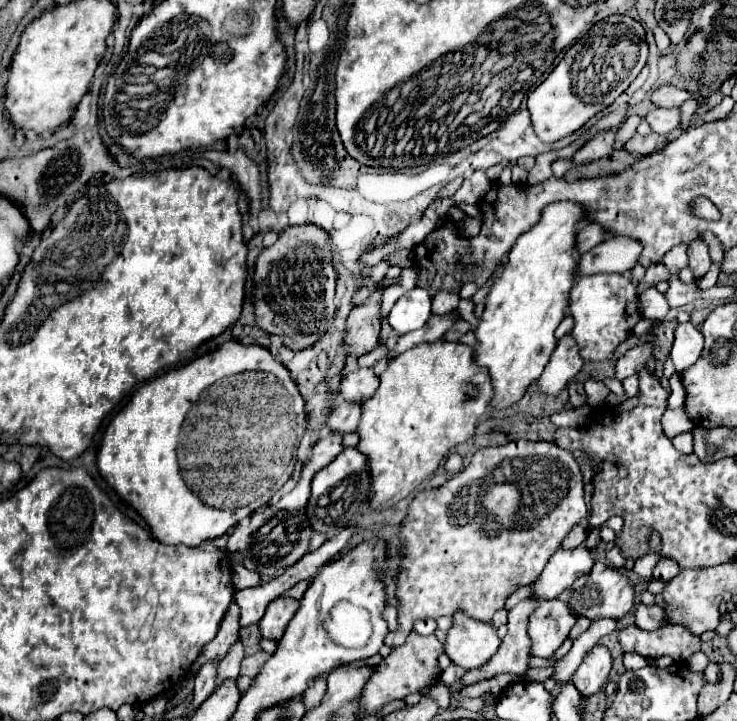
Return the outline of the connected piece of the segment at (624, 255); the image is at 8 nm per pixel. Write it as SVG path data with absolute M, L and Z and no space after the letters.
M613 236L579 258L577 274L629 274L639 262L639 252L643 252L643 244L639 244L639 240L631 240L629 236Z

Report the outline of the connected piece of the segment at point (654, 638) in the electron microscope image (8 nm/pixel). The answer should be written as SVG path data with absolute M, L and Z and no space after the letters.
M669 624L653 632L629 626L619 632L619 644L623 650L647 658L671 656L673 660L687 660L701 648L701 636L679 624Z

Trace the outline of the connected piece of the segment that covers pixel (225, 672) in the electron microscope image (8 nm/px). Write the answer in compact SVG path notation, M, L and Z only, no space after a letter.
M237 640L237 642L229 648L227 656L225 656L225 658L221 660L221 664L219 664L219 670L217 670L217 684L221 684L225 678L235 678L235 676L239 676L239 668L241 668L243 658L245 658L243 642Z

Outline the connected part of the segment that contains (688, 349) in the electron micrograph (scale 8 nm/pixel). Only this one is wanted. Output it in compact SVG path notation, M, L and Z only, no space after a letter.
M691 322L679 324L675 330L675 342L671 348L671 360L675 364L675 370L683 372L691 364L695 364L701 350L703 350L701 330L697 326L693 326Z

